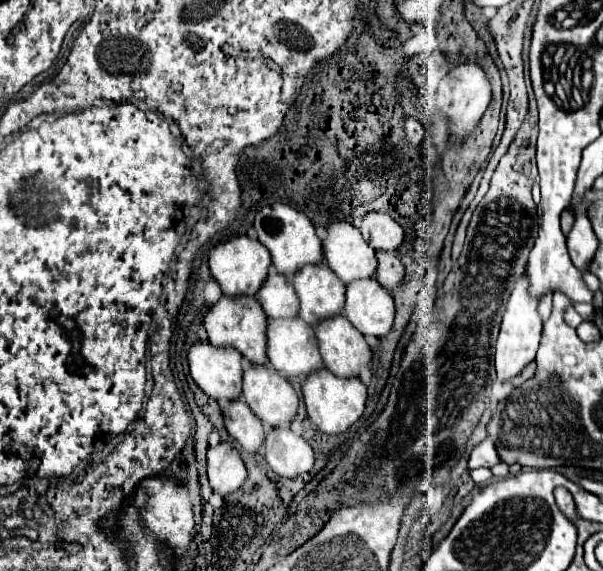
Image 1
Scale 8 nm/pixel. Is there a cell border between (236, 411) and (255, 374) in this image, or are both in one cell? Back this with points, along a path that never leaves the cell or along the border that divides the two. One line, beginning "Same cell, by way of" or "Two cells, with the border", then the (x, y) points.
Two cells, with the border (241, 400), (248, 404), (252, 413), (258, 417), (267, 431)

